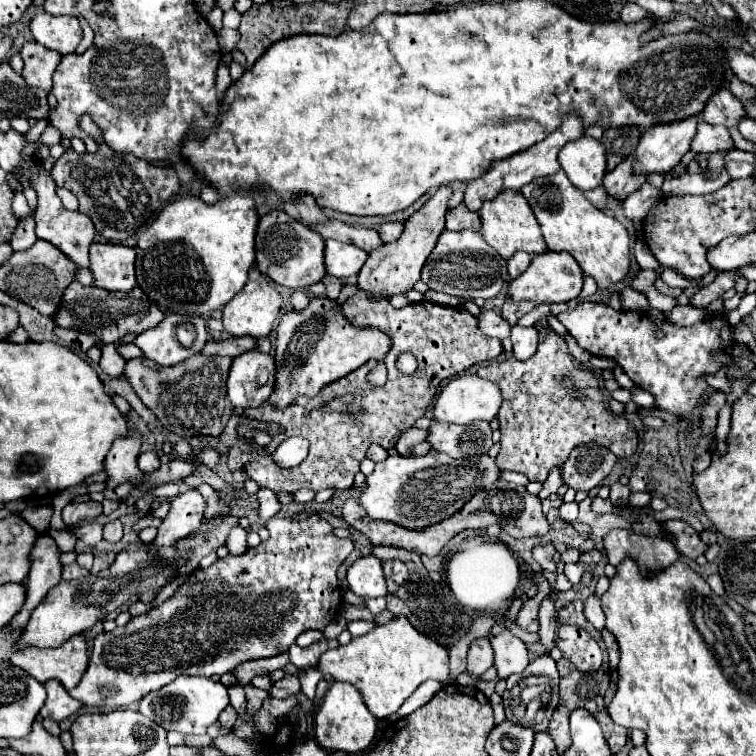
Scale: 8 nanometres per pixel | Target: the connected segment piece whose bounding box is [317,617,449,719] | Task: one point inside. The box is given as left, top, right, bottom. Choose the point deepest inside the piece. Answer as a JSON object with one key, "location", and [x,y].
{"location":[390,662]}

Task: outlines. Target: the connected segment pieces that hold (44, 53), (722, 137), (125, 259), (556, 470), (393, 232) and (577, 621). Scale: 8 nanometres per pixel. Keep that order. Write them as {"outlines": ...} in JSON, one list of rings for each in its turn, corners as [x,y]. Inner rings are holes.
{"outlines":[[[[27,41],[21,47],[21,57],[25,63],[23,69],[23,79],[31,85],[31,87],[39,87],[45,91],[51,91],[53,87],[53,73],[61,61],[61,53],[47,49],[43,45],[39,45],[37,41]]],[[[699,123],[697,135],[693,139],[691,149],[695,153],[715,153],[715,151],[727,151],[733,147],[733,139],[723,125],[709,125],[709,123]]],[[[91,243],[89,249],[89,269],[93,273],[93,285],[107,291],[129,293],[137,287],[135,283],[135,249],[115,243]]],[[[553,467],[549,471],[549,477],[545,479],[543,483],[543,489],[539,491],[539,499],[547,499],[549,495],[557,493],[557,489],[563,485],[563,479],[561,479],[561,467]]],[[[399,221],[383,223],[383,225],[379,227],[379,235],[381,235],[381,239],[383,239],[385,243],[391,243],[391,241],[399,239],[401,231],[403,231],[403,223],[399,223]]],[[[581,601],[567,603],[567,605],[559,611],[559,623],[561,623],[561,625],[583,627],[585,631],[589,631],[589,633],[601,643],[601,633],[599,633],[599,631],[585,619],[585,615],[583,615],[583,603],[581,603]]]]}

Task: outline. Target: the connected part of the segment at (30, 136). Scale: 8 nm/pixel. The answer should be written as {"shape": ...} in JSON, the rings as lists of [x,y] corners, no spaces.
{"shape":[[[41,119],[35,127],[31,127],[23,137],[25,137],[25,143],[35,143],[39,137],[41,137],[41,133],[45,131],[45,127],[47,127],[47,119]]]}

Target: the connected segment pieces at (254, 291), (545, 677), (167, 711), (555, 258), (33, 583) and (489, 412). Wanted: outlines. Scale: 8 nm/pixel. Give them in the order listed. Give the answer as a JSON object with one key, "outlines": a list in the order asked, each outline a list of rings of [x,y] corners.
{"outlines":[[[[255,267],[249,271],[249,281],[243,287],[239,295],[231,299],[231,303],[223,309],[223,327],[231,335],[253,335],[253,337],[267,337],[271,333],[273,321],[277,319],[281,309],[281,295],[275,291],[275,287],[269,283],[267,277],[263,277]]],[[[549,655],[537,657],[533,663],[527,665],[523,673],[511,675],[507,679],[507,689],[503,693],[503,705],[505,705],[507,719],[511,723],[521,723],[525,727],[531,727],[533,731],[547,731],[549,719],[557,703],[559,703],[559,673],[557,673],[555,661]]],[[[179,675],[169,685],[147,693],[139,701],[139,713],[149,717],[153,723],[159,723],[165,731],[179,731],[183,735],[201,735],[209,725],[213,725],[219,713],[229,705],[227,687],[215,683],[207,677],[189,677]]],[[[549,251],[543,255],[533,257],[531,265],[527,267],[527,271],[523,271],[515,281],[511,281],[509,287],[509,297],[513,301],[523,301],[523,299],[531,299],[535,303],[561,303],[561,301],[571,301],[577,299],[581,289],[583,289],[583,269],[579,267],[579,263],[571,257],[571,253],[567,251]]],[[[47,533],[39,535],[31,551],[31,571],[25,581],[27,599],[25,599],[23,609],[15,615],[15,619],[11,619],[9,627],[21,629],[27,625],[29,615],[35,609],[35,605],[43,599],[43,595],[47,595],[51,587],[55,587],[61,581],[61,571],[63,571],[61,549],[57,547],[55,539],[49,537]]],[[[459,375],[453,377],[447,387],[437,395],[437,403],[435,403],[435,413],[433,417],[439,421],[447,421],[447,423],[457,423],[457,425],[467,425],[471,421],[493,421],[497,417],[497,411],[501,407],[501,389],[487,379],[481,379],[477,375]]]]}

